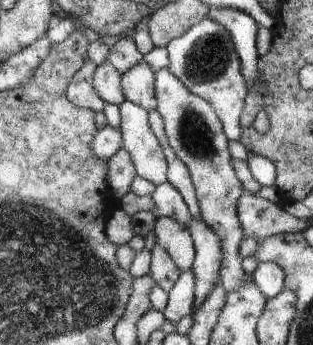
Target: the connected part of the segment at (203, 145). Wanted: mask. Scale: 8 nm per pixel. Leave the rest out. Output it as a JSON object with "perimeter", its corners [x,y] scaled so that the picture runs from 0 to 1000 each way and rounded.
{"perimeter":[[[543,197],[498,212],[495,258],[505,328],[521,345],[537,414],[607,490],[633,559],[636,600],[645,606],[645,635],[706,690],[716,748],[703,814],[732,855],[738,846],[776,835],[780,817],[792,809],[792,791],[786,780],[776,780],[767,739],[780,675],[760,626],[764,580],[780,562],[780,548],[744,490],[748,455],[735,441],[735,403],[674,296],[655,293],[597,258],[597,249]]]}

